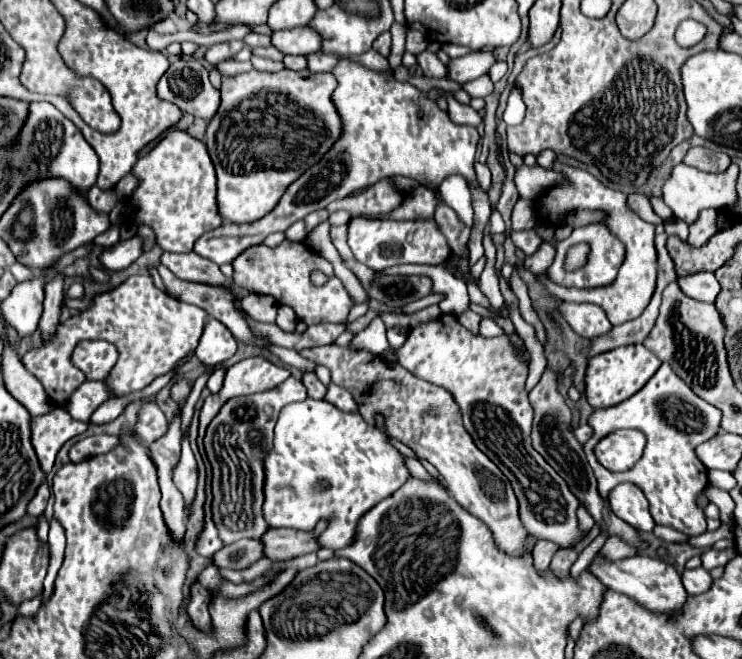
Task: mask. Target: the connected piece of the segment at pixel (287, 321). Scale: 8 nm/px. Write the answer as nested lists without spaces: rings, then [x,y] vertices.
[[[279,306],[279,314],[277,314],[277,326],[285,332],[293,332],[297,324],[297,316],[293,312],[293,308],[289,306]]]

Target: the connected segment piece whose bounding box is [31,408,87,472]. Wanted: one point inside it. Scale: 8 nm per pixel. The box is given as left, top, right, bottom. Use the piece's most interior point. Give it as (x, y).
(49, 432)

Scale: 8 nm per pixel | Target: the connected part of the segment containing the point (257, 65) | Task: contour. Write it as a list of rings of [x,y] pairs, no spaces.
[[[253,56],[251,64],[255,70],[261,70],[261,72],[279,72],[285,68],[283,62],[273,62],[269,58],[259,58],[259,56]]]

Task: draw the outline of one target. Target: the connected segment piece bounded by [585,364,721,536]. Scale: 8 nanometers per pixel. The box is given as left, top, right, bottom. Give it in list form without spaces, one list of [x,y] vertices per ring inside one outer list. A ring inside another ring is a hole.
[[[661,364],[659,372],[635,394],[631,400],[617,404],[615,408],[595,410],[589,418],[595,434],[585,444],[587,460],[595,472],[599,482],[599,494],[607,498],[607,494],[619,482],[633,482],[637,484],[651,506],[651,516],[657,524],[671,526],[687,536],[699,536],[705,532],[705,514],[697,506],[699,492],[709,484],[707,468],[697,458],[695,448],[707,440],[711,440],[721,428],[721,410],[711,406],[709,402],[701,400],[675,372],[671,372],[669,364]],[[621,428],[635,428],[647,436],[647,448],[641,460],[625,472],[611,472],[603,468],[595,458],[595,446],[601,438],[609,436]]]

